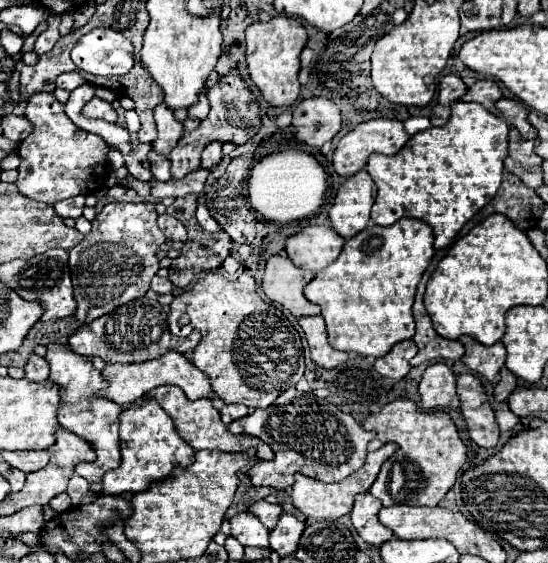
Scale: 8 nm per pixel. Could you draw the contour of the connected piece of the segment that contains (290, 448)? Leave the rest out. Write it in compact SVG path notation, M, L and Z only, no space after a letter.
M297 388L285 390L273 406L255 410L229 424L233 434L251 434L271 446L275 458L271 462L259 462L247 472L253 486L271 486L285 490L293 484L293 474L301 472L321 482L339 482L351 472L359 470L367 456L367 444L373 440L373 432L367 432L351 414L341 412L335 404L317 398L313 392L299 392Z

